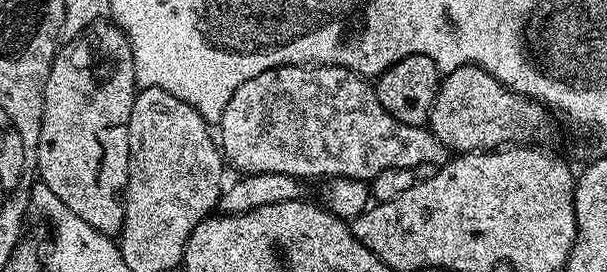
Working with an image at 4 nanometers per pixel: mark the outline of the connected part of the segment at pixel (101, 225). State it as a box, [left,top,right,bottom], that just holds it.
[37,22,137,238]

